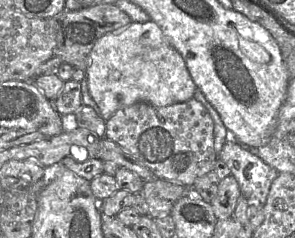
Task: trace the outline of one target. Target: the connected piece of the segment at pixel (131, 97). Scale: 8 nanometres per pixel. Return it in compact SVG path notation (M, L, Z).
M152 20L131 22L128 26L103 35L94 45L85 70L88 90L105 121L122 107L147 103L163 107L186 102L194 97L197 88L179 52L169 43L161 28Z

